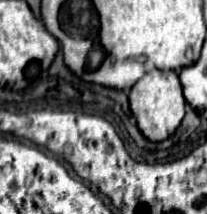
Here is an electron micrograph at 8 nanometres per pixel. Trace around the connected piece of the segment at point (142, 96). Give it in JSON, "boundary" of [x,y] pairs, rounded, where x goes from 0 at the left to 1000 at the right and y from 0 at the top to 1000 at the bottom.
{"boundary":[[[725,327],[705,336],[623,430],[623,500],[657,551],[657,579],[676,617],[725,654],[725,664],[783,664],[821,645],[850,598],[870,589],[889,523],[899,523],[899,477],[879,449],[879,402],[860,374],[850,336],[773,336],[773,327]]]}

